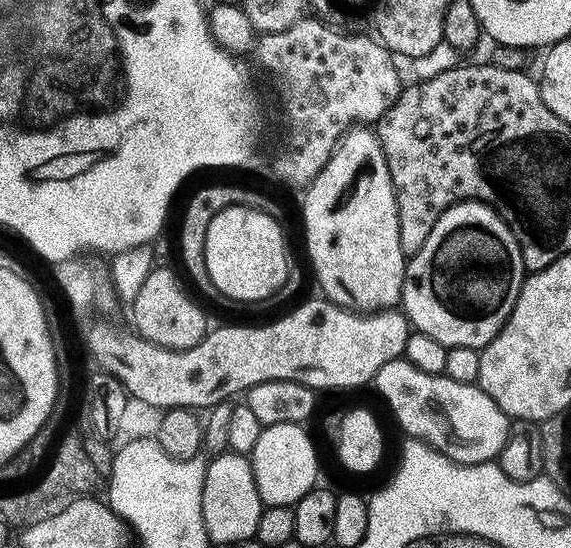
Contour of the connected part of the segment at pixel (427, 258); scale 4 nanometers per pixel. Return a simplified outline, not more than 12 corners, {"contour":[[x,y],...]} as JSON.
{"contour":[[456,202],[407,259],[417,331],[481,351],[524,287],[495,208]]}

